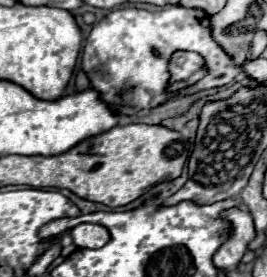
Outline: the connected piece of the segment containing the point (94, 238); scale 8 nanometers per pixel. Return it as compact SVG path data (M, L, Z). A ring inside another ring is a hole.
M78 224L70 230L70 238L78 248L102 248L110 240L110 232L98 224Z

